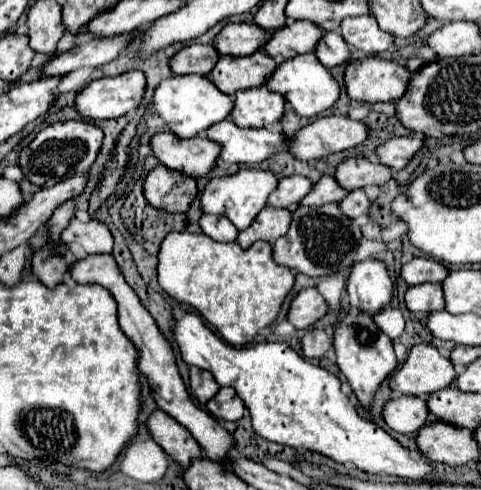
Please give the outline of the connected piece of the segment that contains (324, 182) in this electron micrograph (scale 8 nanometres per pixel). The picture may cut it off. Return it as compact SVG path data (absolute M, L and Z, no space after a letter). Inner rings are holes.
M321 176L321 180L311 188L311 192L301 200L301 206L323 206L329 202L343 200L347 190L343 190L333 176Z

